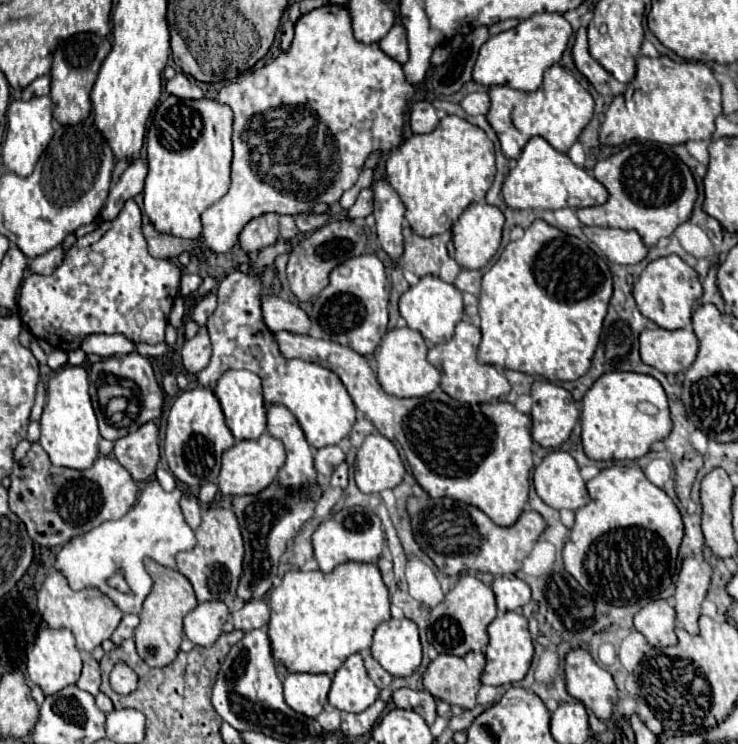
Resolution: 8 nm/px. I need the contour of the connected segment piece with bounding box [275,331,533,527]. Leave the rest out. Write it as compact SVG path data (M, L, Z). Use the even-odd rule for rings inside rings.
M277 331L275 341L279 351L287 359L303 359L317 363L321 367L331 369L343 381L347 393L351 395L355 407L369 417L369 421L377 427L381 435L391 439L393 443L401 443L401 449L407 457L411 473L415 481L431 495L431 497L451 497L455 501L473 505L481 509L495 525L509 527L513 525L519 515L523 513L525 503L529 501L529 475L533 469L533 453L531 453L531 417L519 413L507 401L493 401L485 403L483 409L473 409L467 403L451 399L443 389L435 389L433 393L417 399L399 399L383 391L377 381L377 375L369 367L367 359L349 347L343 347L329 339L315 339L311 335L297 335L291 331Z

